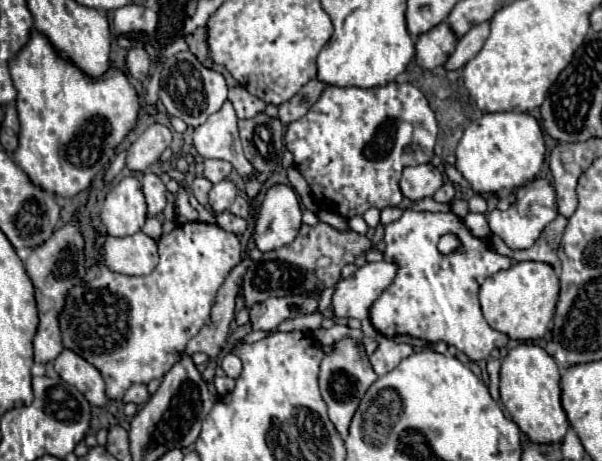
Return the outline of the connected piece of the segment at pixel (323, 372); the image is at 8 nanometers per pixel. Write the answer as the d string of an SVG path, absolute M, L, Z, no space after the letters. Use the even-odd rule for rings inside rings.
M342 339L340 343L334 345L332 353L326 353L322 365L320 365L320 393L324 401L328 403L328 417L346 439L348 427L350 427L350 417L354 417L354 409L358 409L358 401L362 399L362 393L378 379L378 375L372 371L372 365L366 357L366 351L356 345L352 339Z

